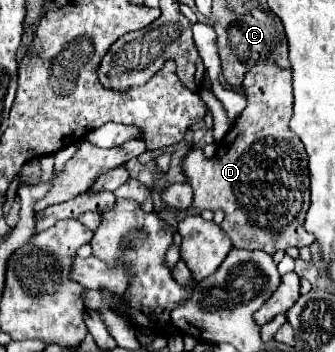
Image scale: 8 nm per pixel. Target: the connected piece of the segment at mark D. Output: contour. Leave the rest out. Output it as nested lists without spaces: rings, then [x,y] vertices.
[[[256,61],[248,73],[244,75],[244,93],[248,97],[248,107],[242,111],[242,115],[234,121],[232,129],[224,135],[224,139],[220,141],[218,145],[218,151],[212,159],[206,159],[202,151],[190,151],[190,155],[184,159],[184,169],[186,169],[186,177],[188,177],[188,183],[192,185],[194,189],[194,205],[198,211],[204,211],[204,209],[212,209],[212,211],[218,211],[222,209],[224,211],[224,221],[220,225],[220,229],[230,237],[232,241],[232,247],[234,249],[258,249],[258,251],[266,251],[270,255],[274,255],[274,251],[282,249],[286,251],[288,247],[304,247],[304,245],[312,245],[314,243],[314,235],[308,233],[304,229],[304,217],[306,217],[306,211],[310,207],[310,181],[308,181],[308,155],[306,155],[306,149],[302,145],[302,141],[290,131],[288,127],[288,121],[292,117],[292,71],[286,71],[286,69],[280,69],[274,65],[274,61]]]

